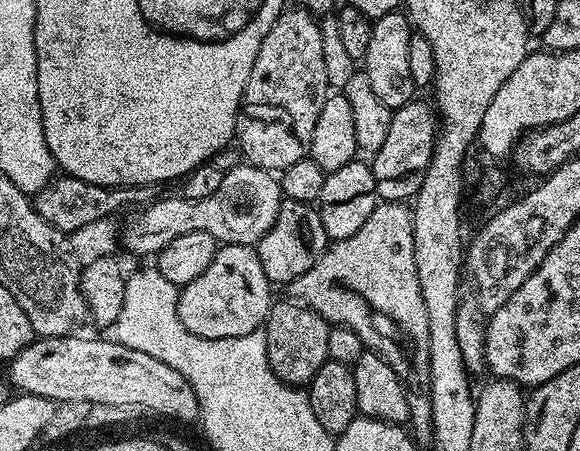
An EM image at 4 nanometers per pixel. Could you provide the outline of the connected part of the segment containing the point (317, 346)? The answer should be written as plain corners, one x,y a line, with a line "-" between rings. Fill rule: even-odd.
297,301
285,302
275,302
271,306
270,316
266,318
264,324
268,363
272,365
276,377
280,377
282,383
306,385
330,358
328,333
331,324
311,307
304,307

